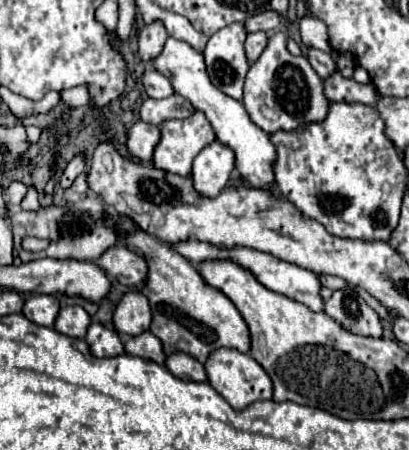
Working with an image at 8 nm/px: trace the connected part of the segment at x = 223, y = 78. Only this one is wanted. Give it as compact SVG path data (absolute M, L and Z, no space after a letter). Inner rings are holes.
M233 23L219 29L203 51L207 75L211 83L225 95L239 99L243 97L245 73L249 71L249 61L245 57L245 27L243 23Z

